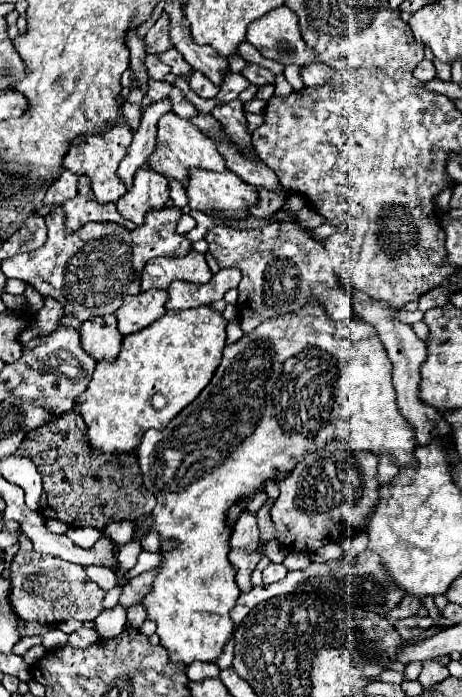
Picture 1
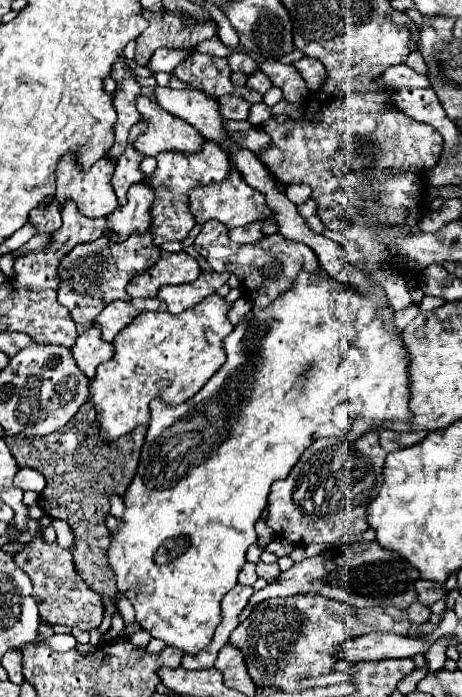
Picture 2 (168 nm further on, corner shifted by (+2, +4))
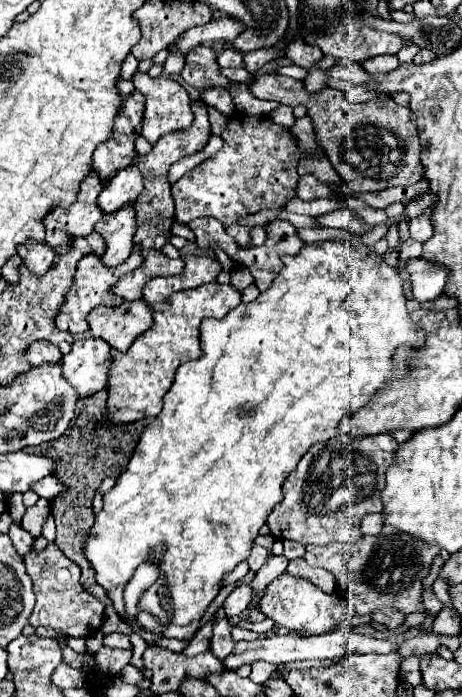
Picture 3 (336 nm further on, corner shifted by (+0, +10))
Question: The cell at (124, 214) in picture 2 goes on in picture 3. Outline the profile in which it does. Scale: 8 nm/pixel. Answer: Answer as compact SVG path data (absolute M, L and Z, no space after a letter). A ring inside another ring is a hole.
M127 204L119 208L119 212L105 214L97 224L95 232L99 232L105 242L107 250L103 254L103 262L107 266L117 266L133 252L135 242L135 206Z

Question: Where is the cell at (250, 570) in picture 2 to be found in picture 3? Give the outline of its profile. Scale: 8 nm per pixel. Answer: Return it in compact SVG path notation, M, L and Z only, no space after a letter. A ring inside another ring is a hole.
M249 582L249 584L239 584L239 586L229 594L229 598L227 598L225 604L223 604L223 608L225 608L225 612L227 612L227 618L241 614L241 612L249 606L251 598L253 598L251 582Z

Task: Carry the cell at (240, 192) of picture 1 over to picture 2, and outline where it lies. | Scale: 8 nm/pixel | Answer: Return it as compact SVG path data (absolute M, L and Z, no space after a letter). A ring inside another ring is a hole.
M205 140L201 152L195 154L185 154L177 150L165 150L157 154L157 168L149 178L145 178L145 184L155 192L155 200L149 210L151 212L149 232L153 234L153 244L161 246L165 242L183 241L188 237L196 223L189 212L187 192L195 186L217 182L225 178L225 174L229 174L229 156L225 154L225 148L213 140Z

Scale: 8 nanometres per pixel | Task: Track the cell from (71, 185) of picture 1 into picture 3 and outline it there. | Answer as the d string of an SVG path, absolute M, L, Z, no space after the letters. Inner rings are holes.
M27 240L27 244L19 244L17 254L23 258L23 262L33 274L45 274L55 260L55 252L51 252L47 244L35 244L35 240Z

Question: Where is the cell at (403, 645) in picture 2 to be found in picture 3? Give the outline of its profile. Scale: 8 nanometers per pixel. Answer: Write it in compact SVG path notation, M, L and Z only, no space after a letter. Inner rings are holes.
M335 630L329 632L325 636L281 636L281 634L273 634L269 638L261 638L255 642L237 642L235 650L231 652L231 656L225 658L223 666L227 670L237 670L243 664L253 664L255 660L265 660L271 664L285 664L285 662L293 662L293 660L339 660L347 648L355 648L357 654L389 654L397 650L395 642L389 642L385 638L377 638L373 634L359 634L355 630Z

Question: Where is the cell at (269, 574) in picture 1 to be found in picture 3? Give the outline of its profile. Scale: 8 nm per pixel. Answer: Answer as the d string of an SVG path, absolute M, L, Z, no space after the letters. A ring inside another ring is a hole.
M253 546L251 554L249 554L249 558L247 558L249 568L251 568L253 572L259 572L261 566L267 564L267 560L269 560L269 550L267 550L267 548L261 548L261 546Z

